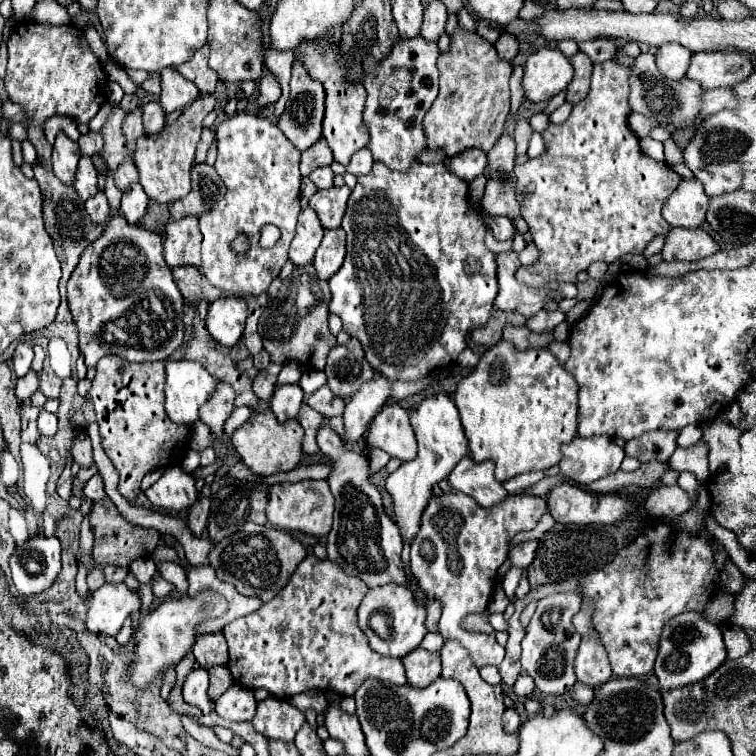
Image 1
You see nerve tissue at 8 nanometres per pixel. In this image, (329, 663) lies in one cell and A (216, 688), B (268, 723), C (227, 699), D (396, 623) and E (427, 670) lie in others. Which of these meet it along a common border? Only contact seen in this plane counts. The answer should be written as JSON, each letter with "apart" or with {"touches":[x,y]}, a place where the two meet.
{"A":{"touches":[230,673]},"B":{"touches":[278,698]},"C":{"touches":[243,686]},"D":{"touches":[365,634]},"E":{"touches":[404,671]}}

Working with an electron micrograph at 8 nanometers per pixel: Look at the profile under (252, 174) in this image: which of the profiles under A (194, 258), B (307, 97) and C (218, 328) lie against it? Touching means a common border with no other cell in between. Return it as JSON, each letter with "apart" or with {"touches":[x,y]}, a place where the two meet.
{"A":{"touches":[201,241]},"B":{"touches":[288,138]},"C":{"touches":[235,295]}}

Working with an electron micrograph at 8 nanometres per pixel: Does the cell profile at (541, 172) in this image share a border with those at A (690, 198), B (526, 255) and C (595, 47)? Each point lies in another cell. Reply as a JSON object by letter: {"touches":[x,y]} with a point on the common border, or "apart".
{"A":{"touches":[664,201]},"B":{"touches":[538,257]},"C":{"touches":[604,61]}}

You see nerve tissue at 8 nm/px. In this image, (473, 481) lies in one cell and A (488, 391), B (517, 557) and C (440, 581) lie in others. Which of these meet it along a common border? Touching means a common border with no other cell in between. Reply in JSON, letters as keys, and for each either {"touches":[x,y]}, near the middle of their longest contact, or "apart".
{"A":{"touches":[484,461]},"B":"apart","C":{"touches":[476,501]}}

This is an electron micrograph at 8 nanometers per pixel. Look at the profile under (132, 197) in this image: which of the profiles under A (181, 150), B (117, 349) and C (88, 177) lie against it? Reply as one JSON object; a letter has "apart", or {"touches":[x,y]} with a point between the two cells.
{"A":{"touches":[144,189]},"B":{"touches":[126,220]},"C":"apart"}

